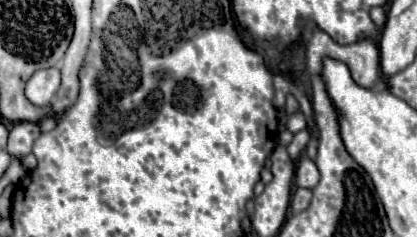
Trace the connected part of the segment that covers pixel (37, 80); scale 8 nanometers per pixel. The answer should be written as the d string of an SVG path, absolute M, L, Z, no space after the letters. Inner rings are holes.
M57 68L35 72L25 86L25 96L33 106L49 106L59 84L61 84L61 78L59 78Z

